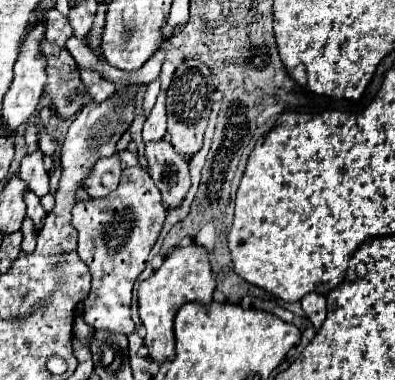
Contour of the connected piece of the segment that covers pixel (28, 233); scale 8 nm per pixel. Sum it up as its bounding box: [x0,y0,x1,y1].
[21,216,36,252]

